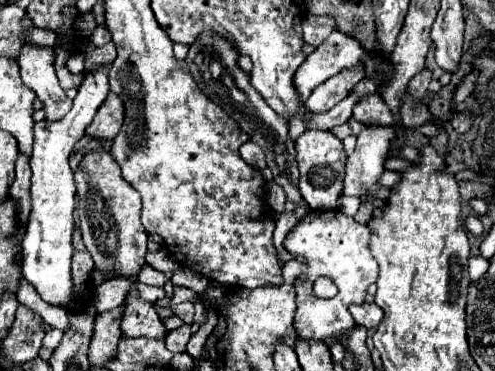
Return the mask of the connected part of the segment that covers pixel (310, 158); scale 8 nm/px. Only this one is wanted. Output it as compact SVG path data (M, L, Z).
M305 131L295 139L297 165L299 165L299 193L309 203L311 209L335 209L337 199L341 197L341 179L345 175L347 155L343 151L343 143L331 131Z

